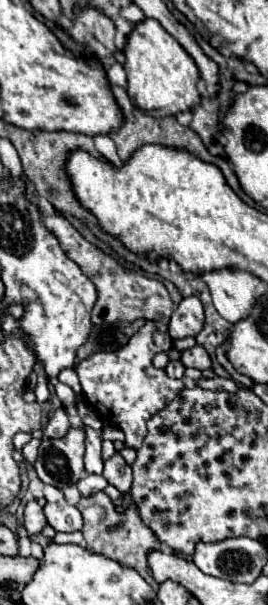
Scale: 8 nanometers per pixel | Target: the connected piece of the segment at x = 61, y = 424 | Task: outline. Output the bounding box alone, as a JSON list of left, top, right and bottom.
[44,408,70,438]

